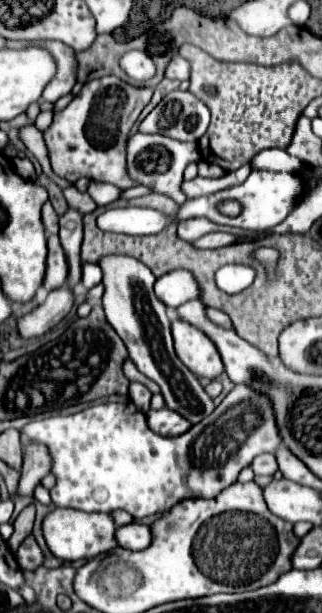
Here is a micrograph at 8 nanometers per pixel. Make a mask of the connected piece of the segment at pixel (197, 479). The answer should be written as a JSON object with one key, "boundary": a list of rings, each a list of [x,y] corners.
{"boundary":[[[236,386],[224,400],[220,406],[216,406],[216,410],[204,418],[202,422],[194,424],[188,432],[184,432],[182,436],[160,436],[156,432],[152,432],[146,424],[146,416],[142,410],[138,410],[132,402],[108,402],[108,404],[94,404],[82,412],[76,412],[76,414],[68,414],[68,416],[52,416],[52,418],[42,418],[42,420],[34,420],[30,424],[26,424],[22,428],[22,438],[24,438],[24,444],[30,444],[30,442],[38,442],[38,444],[44,444],[50,452],[50,458],[52,458],[52,474],[56,476],[56,486],[50,490],[50,496],[52,496],[52,502],[56,508],[74,508],[74,510],[82,510],[82,512],[106,512],[106,514],[112,514],[116,510],[124,510],[128,514],[132,514],[134,518],[146,518],[146,516],[154,516],[154,514],[166,514],[170,512],[172,506],[176,506],[178,502],[182,500],[188,500],[188,498],[214,498],[218,496],[224,488],[228,488],[230,484],[236,482],[238,474],[242,468],[246,468],[258,454],[266,454],[266,452],[276,452],[276,448],[282,444],[280,436],[278,436],[278,430],[276,430],[276,424],[274,424],[274,412],[270,408],[270,402],[260,396],[258,392],[254,392],[252,388],[248,386]]]}

